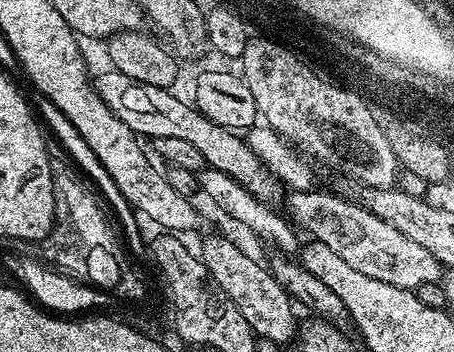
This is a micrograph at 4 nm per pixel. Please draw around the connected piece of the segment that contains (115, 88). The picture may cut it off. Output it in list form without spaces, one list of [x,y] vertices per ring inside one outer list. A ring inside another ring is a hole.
[[[106,69],[106,72],[96,79],[96,90],[111,113],[120,117],[120,121],[124,121],[124,125],[128,125],[135,136],[151,135],[150,139],[154,141],[164,138],[190,141],[213,170],[223,171],[263,201],[272,200],[273,195],[278,189],[280,190],[278,179],[263,166],[241,134],[235,133],[231,128],[216,125],[216,121],[210,121],[208,117],[204,117],[197,107],[187,100],[186,104],[184,100],[177,99],[173,95],[175,93],[173,90],[140,85],[140,81],[132,81],[124,77],[124,73],[113,69]]]

